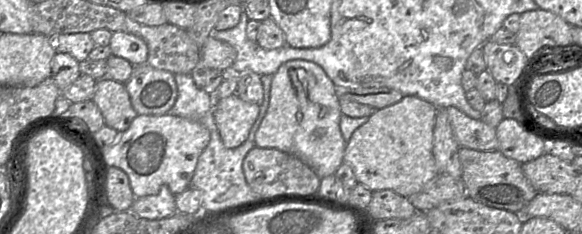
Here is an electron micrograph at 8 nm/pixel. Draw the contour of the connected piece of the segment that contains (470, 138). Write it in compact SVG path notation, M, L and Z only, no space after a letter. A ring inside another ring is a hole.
M456 107L446 108L452 132L460 148L478 151L498 150L498 139L495 128L482 120L475 120Z

